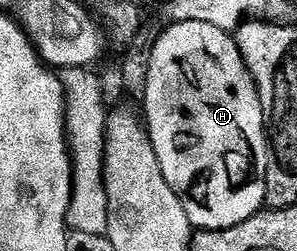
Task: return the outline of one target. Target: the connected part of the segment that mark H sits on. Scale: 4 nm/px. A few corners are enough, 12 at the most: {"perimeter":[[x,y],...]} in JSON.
{"perimeter":[[230,32],[158,34],[143,122],[194,228],[265,207],[271,148]]}

